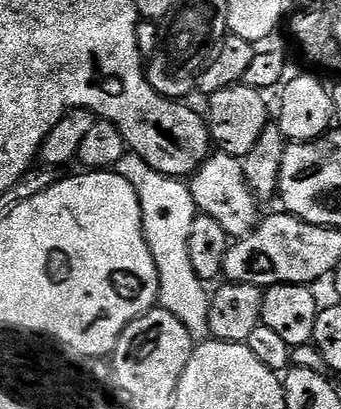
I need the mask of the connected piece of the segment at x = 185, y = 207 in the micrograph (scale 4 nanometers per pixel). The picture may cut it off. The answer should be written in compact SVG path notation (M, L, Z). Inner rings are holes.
M127 151L123 159L119 159L115 172L123 179L127 179L127 183L131 183L131 187L135 187L139 195L143 231L147 247L151 251L151 259L155 259L155 267L159 271L161 297L167 299L167 297L203 296L204 298L207 293L206 282L201 281L199 275L195 275L195 270L191 268L191 254L187 251L191 223L199 212L188 184L182 178L168 177L155 171L151 163L147 163L138 153L132 151Z

